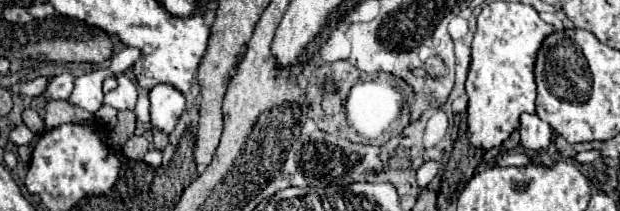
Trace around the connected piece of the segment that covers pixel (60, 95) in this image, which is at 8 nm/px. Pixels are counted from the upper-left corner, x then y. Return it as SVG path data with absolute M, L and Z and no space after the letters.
M63 73L63 75L53 77L53 79L49 81L45 93L43 93L45 101L55 101L55 99L67 101L69 95L71 95L71 91L73 91L73 81L75 81L75 77L69 75L69 73Z

